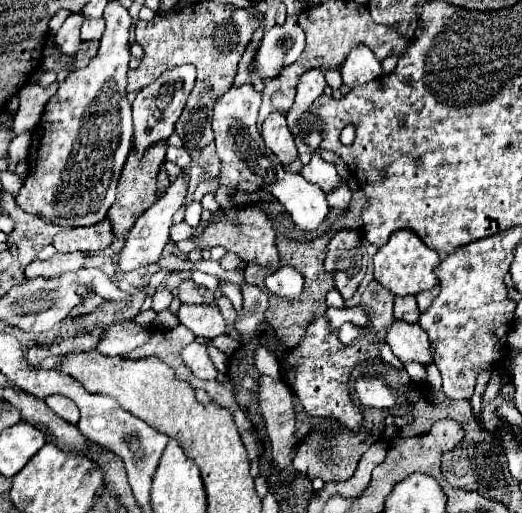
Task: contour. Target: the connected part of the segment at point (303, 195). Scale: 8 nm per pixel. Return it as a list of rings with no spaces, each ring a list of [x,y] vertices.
[[[252,85],[230,87],[224,97],[220,97],[218,105],[214,105],[214,121],[212,129],[216,133],[216,149],[222,161],[220,167],[220,187],[236,187],[242,181],[252,181],[258,187],[264,185],[290,213],[294,223],[304,231],[314,231],[328,213],[326,193],[316,185],[308,183],[298,173],[284,171],[278,157],[264,145],[264,139],[256,127],[260,109],[260,93]]]

